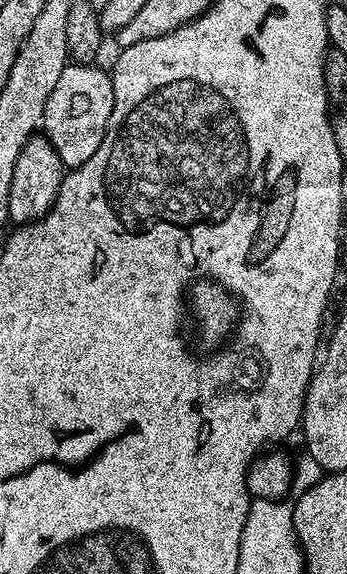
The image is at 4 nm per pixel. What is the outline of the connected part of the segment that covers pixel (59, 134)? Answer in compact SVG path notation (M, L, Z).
M68 62L66 69L61 73L61 78L57 80L53 93L49 93L49 101L45 101L45 113L41 124L47 140L51 142L53 149L57 149L57 157L61 157L64 168L74 169L85 165L85 161L89 161L89 157L93 157L93 153L97 153L107 132L109 117L112 113L113 81L110 74L106 70L102 71L99 65Z

